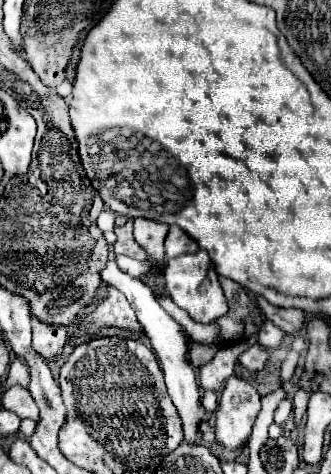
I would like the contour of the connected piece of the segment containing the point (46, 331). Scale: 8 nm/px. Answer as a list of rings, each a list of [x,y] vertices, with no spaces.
[[[31,320],[33,324],[33,348],[35,352],[45,358],[45,360],[59,360],[63,354],[65,342],[67,342],[67,330],[59,326],[49,326],[49,324],[39,324],[39,320]]]

